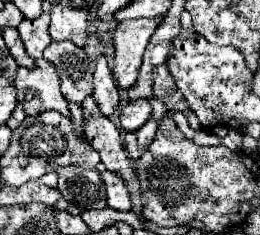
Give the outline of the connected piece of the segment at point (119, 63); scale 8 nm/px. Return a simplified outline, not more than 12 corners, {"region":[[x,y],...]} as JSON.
{"region":[[163,18],[119,22],[113,74],[137,82],[145,46]]}

